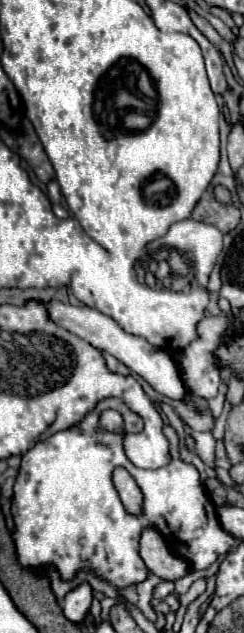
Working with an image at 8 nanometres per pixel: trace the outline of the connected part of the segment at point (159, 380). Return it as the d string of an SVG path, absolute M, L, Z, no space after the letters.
M58 300L48 302L48 314L50 314L50 320L54 320L54 324L58 324L60 328L66 328L68 332L80 336L82 340L90 342L94 348L98 348L102 352L110 352L114 358L118 358L122 364L126 364L132 372L142 376L156 392L164 394L170 400L188 398L188 390L182 382L182 376L180 376L180 370L178 370L178 364L174 362L174 358L168 352L164 352L162 348L152 346L150 342L146 342L138 336L126 334L110 316L106 316L90 306L72 306L72 304L64 304Z

